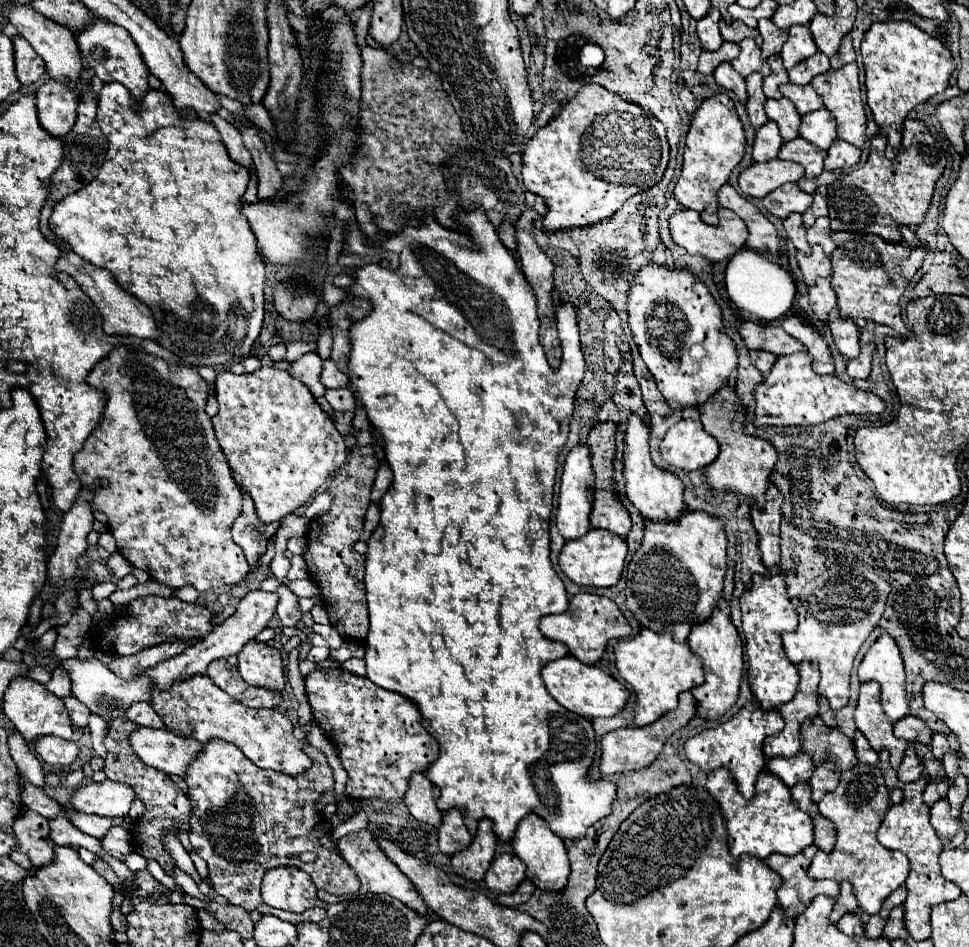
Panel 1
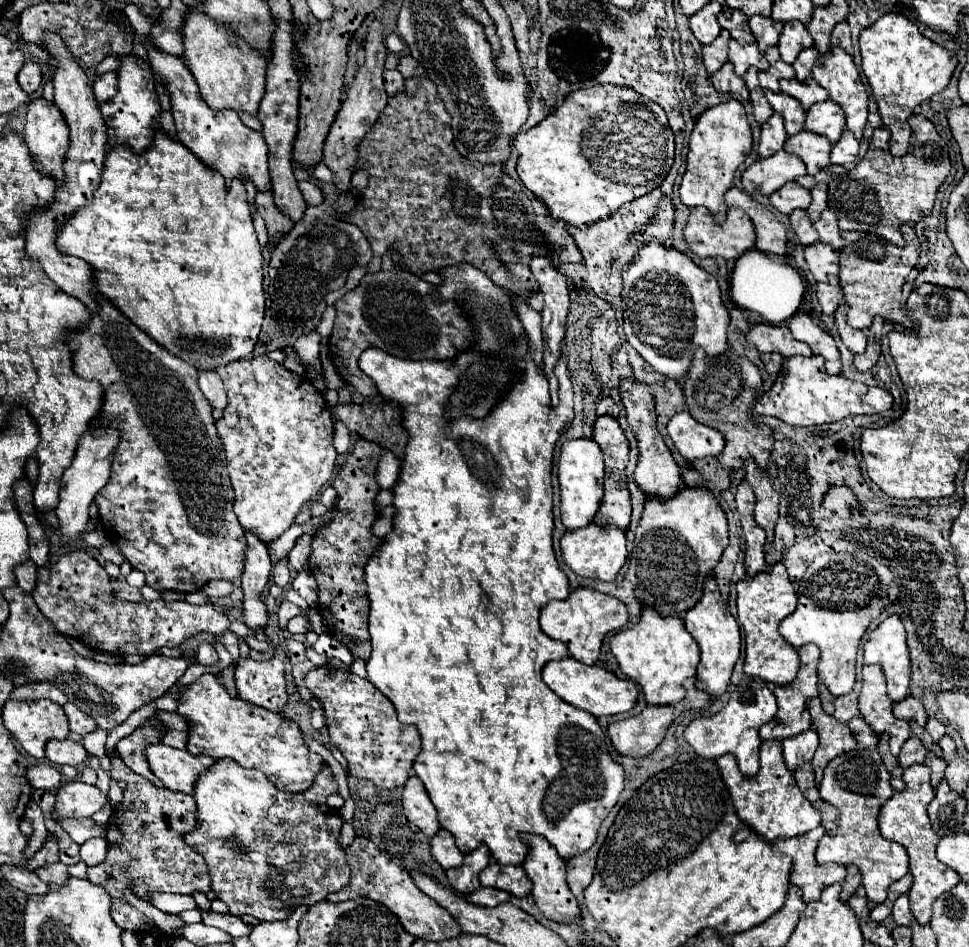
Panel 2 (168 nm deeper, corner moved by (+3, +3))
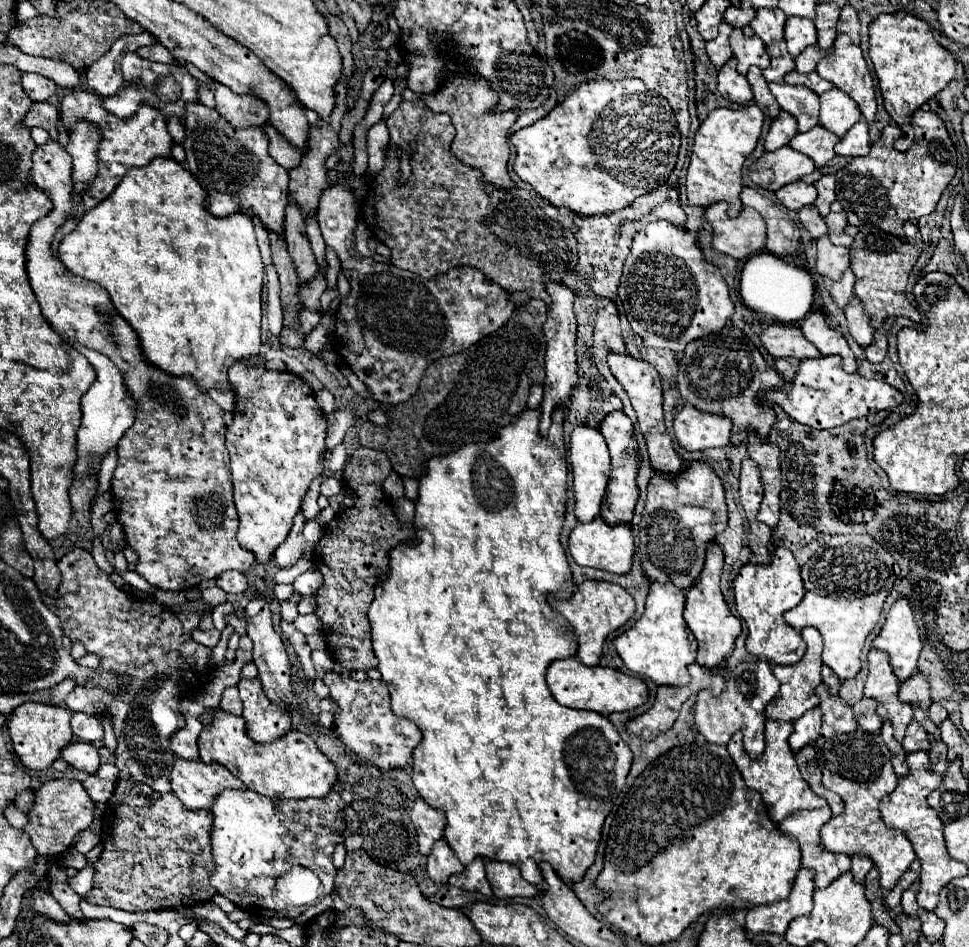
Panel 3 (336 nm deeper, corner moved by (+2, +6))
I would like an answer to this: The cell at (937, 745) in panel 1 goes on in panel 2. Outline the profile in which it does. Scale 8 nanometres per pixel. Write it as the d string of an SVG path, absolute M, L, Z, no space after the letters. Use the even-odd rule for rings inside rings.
M928 719L928 723L926 723L926 731L932 735L932 739L934 741L940 741L940 737L946 733L946 729L944 729L944 723L940 723L938 719Z

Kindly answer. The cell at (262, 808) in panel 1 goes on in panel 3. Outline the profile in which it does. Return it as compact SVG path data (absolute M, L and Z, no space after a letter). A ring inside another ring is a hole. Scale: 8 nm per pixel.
M227 788L215 796L211 814L211 846L215 860L211 886L237 904L237 908L247 910L251 916L267 918L293 918L295 912L305 910L293 910L277 898L275 882L285 868L305 866L313 870L323 884L323 894L331 894L337 876L333 848L359 830L355 810L341 800L335 788L321 800L305 798L277 802L249 788Z

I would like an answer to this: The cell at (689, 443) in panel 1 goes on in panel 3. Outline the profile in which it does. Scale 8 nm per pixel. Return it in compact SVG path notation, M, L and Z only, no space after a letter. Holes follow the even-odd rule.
M687 404L675 414L673 430L679 444L685 450L721 448L729 444L731 420L725 416L713 416L701 412L691 404Z

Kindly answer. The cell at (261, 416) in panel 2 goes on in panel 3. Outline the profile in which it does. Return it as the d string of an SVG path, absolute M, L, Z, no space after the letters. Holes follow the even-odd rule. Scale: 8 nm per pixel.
M257 356L253 358L251 362L235 362L229 370L227 370L227 380L231 384L231 390L235 392L235 410L233 410L233 424L227 428L227 450L229 450L229 456L231 456L231 480L233 480L233 500L235 500L235 508L237 508L237 514L239 514L239 530L237 530L237 540L243 548L251 550L257 558L257 562L267 562L271 558L271 554L275 552L275 548L287 538L291 526L293 526L293 518L297 516L297 512L301 510L301 502L303 502L303 496L309 488L309 484L321 476L325 478L325 452L327 452L327 446L325 446L325 436L327 436L327 418L323 414L323 410L317 406L315 402L315 396L311 394L311 388L297 376L297 374L291 374L291 372L275 372L275 370L267 370L265 368L265 358L263 356Z

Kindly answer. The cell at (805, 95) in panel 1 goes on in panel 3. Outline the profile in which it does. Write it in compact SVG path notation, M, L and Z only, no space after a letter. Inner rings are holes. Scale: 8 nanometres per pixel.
M789 72L789 74L785 76L785 82L787 82L787 84L797 84L797 86L805 86L805 88L813 90L815 94L823 94L823 92L827 92L827 90L833 88L833 84L827 82L827 80L823 80L817 72L811 72L811 74Z

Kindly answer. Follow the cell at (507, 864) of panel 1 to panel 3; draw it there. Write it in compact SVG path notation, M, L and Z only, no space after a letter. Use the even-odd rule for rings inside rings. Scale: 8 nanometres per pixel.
M489 860L485 864L485 872L487 872L487 880L491 884L491 890L497 898L513 898L513 896L533 898L537 894L537 886L523 880L523 876L515 864Z

